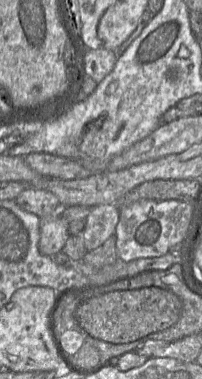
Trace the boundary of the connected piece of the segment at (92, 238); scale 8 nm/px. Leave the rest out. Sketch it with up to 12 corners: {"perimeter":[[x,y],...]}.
{"perimeter":[[116,204],[90,208],[82,237],[87,251],[115,234]]}

